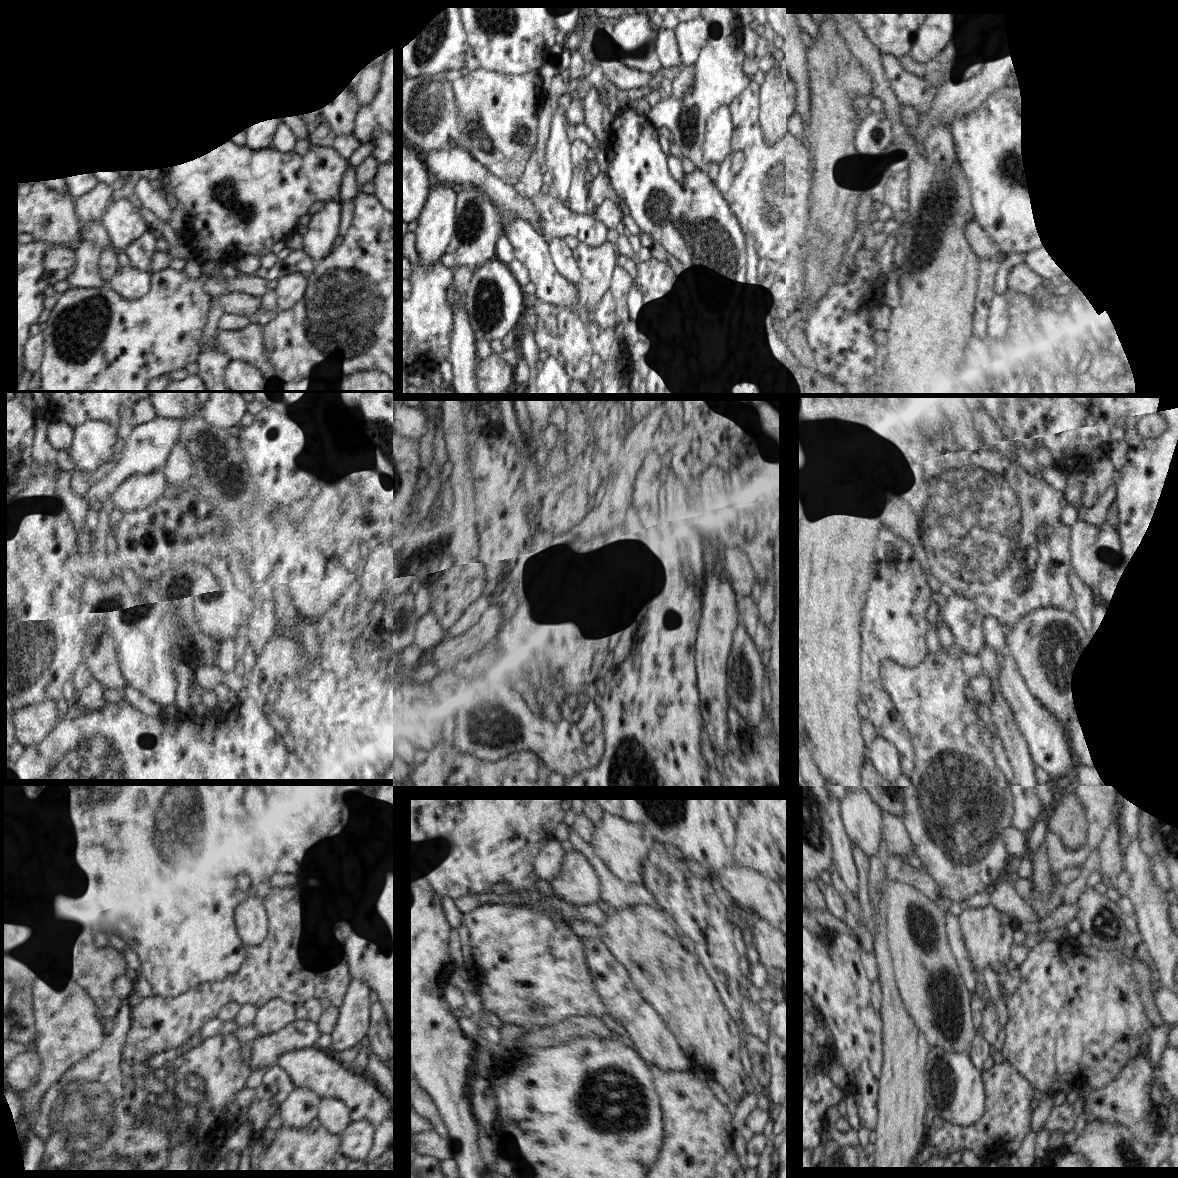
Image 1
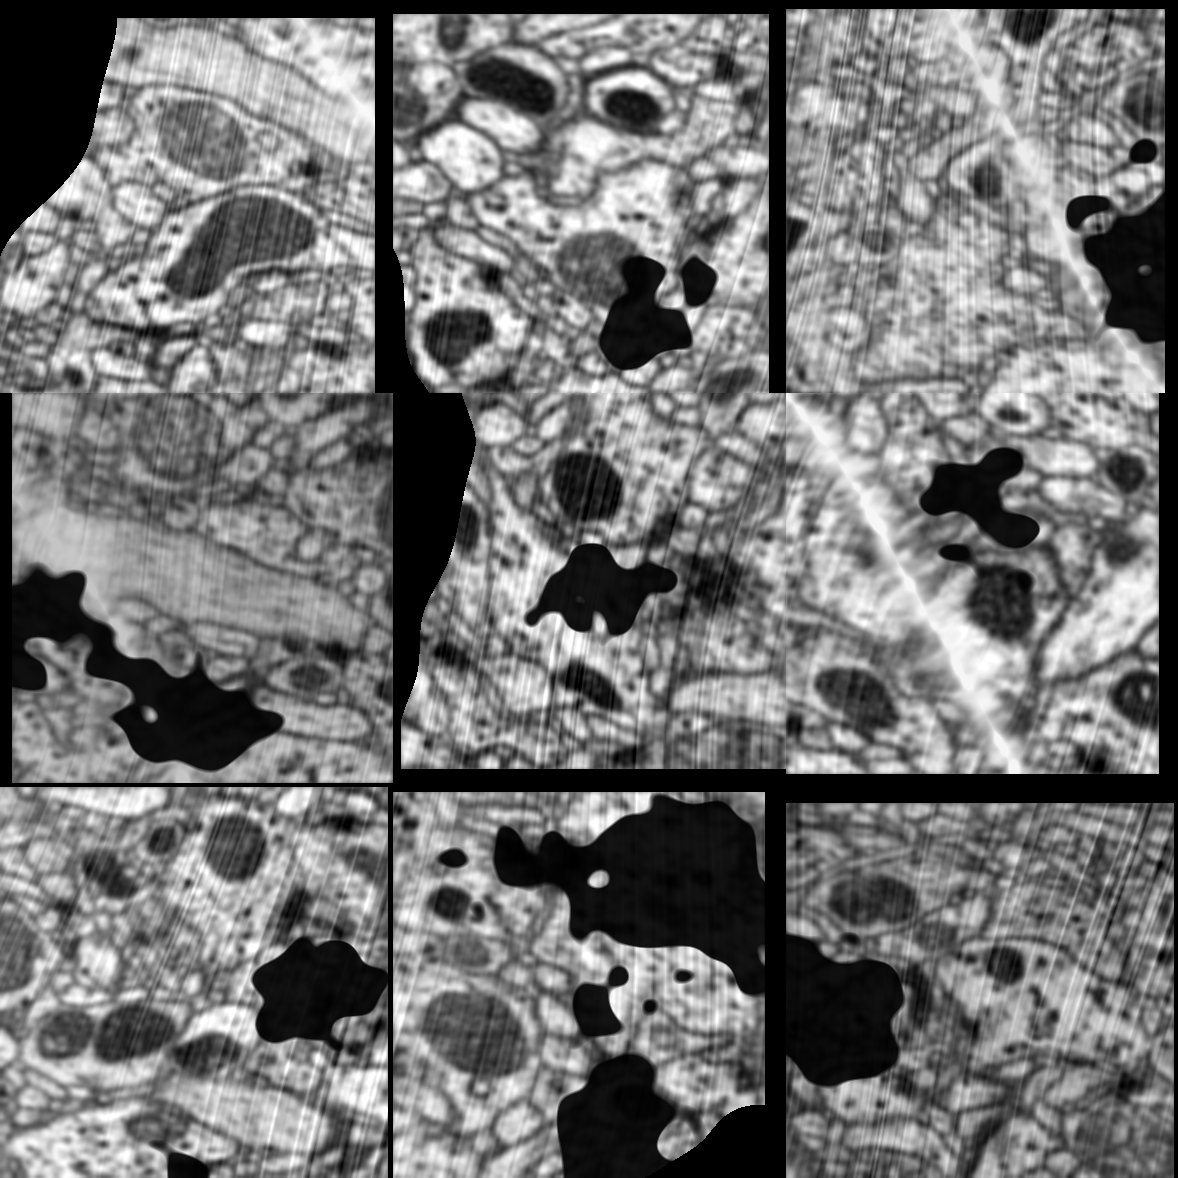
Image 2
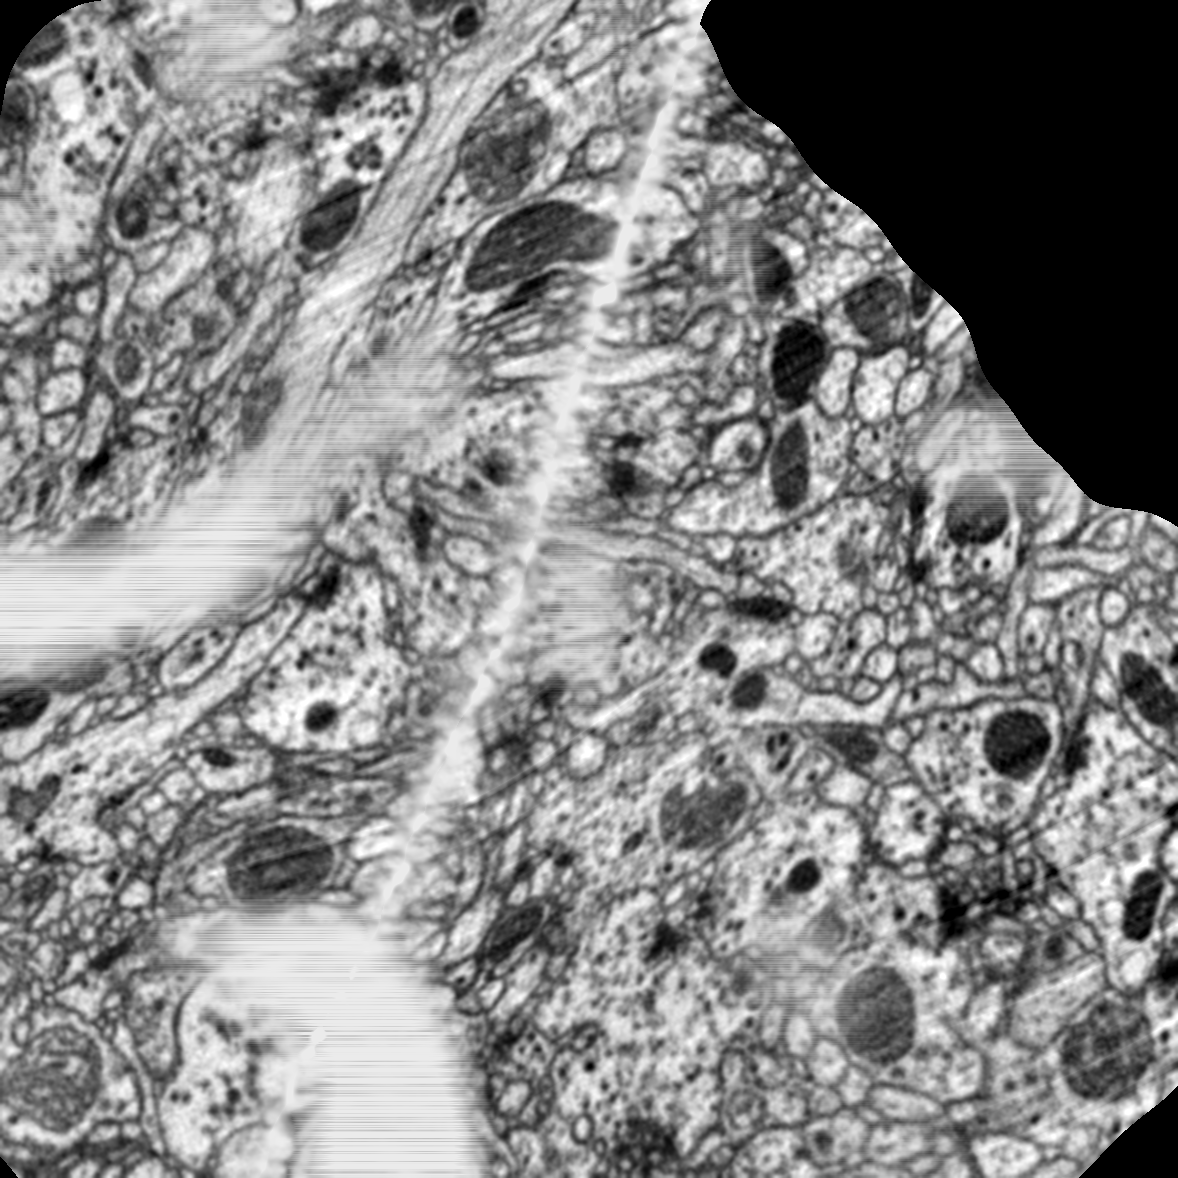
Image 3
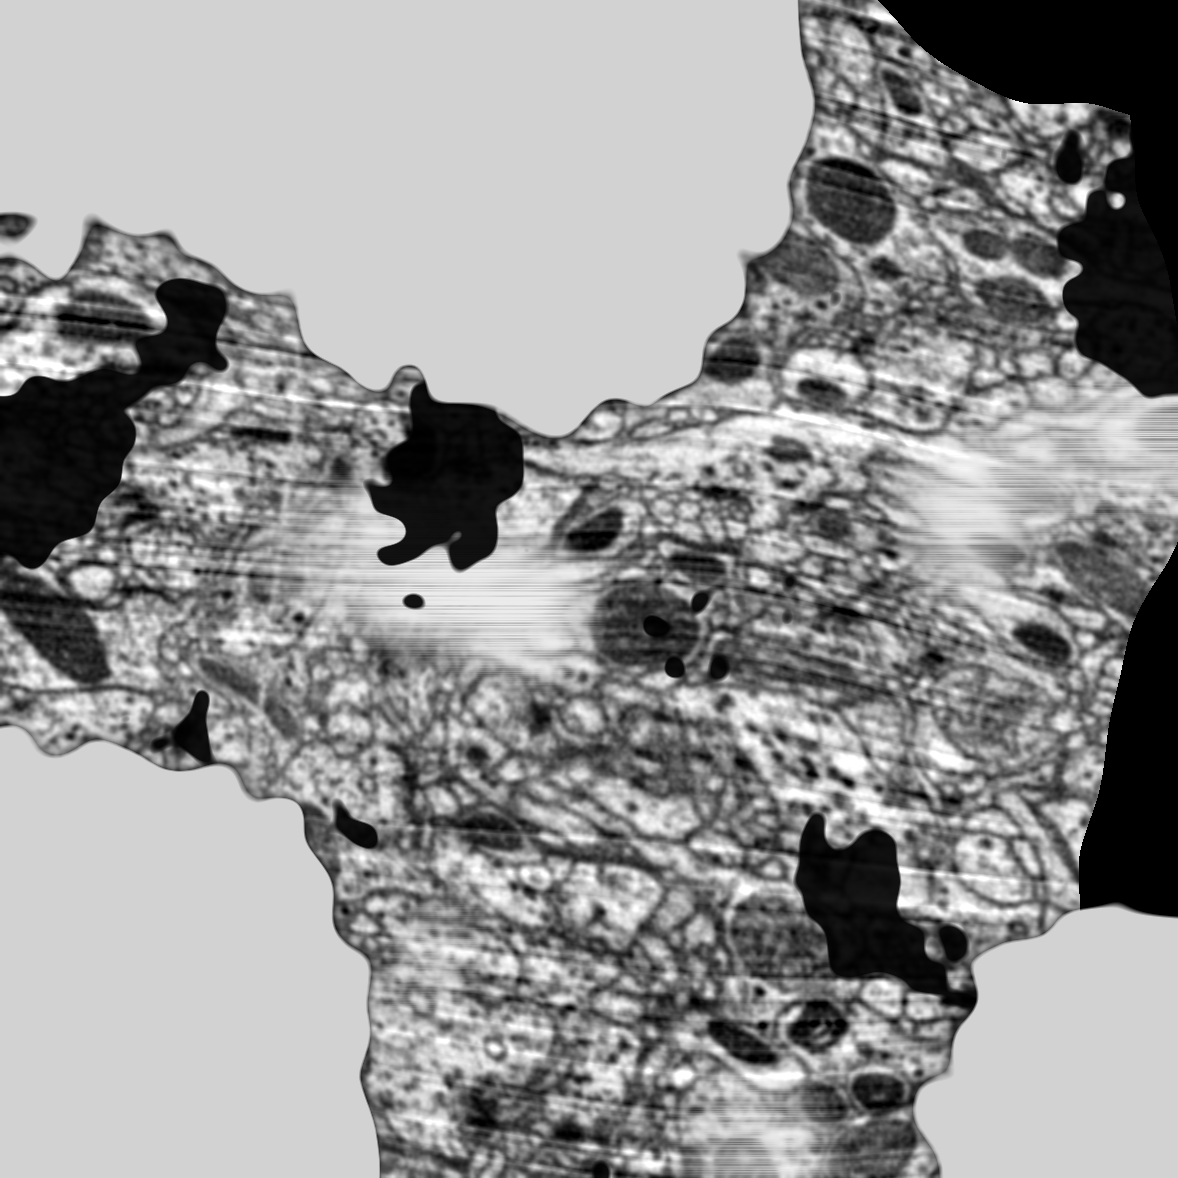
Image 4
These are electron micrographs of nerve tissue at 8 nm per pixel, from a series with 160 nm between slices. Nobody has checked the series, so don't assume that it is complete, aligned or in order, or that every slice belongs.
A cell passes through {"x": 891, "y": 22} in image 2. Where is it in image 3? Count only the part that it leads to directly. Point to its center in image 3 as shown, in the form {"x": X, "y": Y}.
{"x": 469, "y": 556}

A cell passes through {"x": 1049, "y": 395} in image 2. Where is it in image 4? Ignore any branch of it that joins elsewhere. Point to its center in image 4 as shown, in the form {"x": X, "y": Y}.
{"x": 944, "y": 1031}

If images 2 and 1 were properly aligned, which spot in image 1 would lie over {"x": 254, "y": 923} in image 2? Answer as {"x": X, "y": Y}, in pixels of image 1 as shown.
{"x": 1050, "y": 1061}

